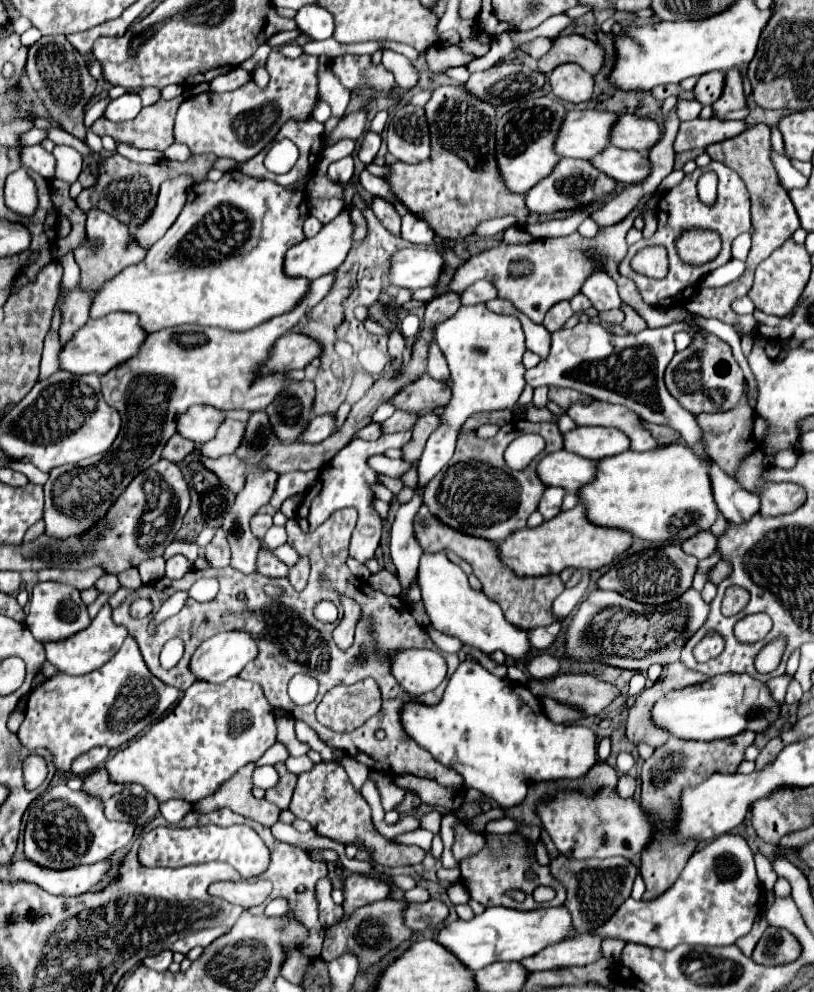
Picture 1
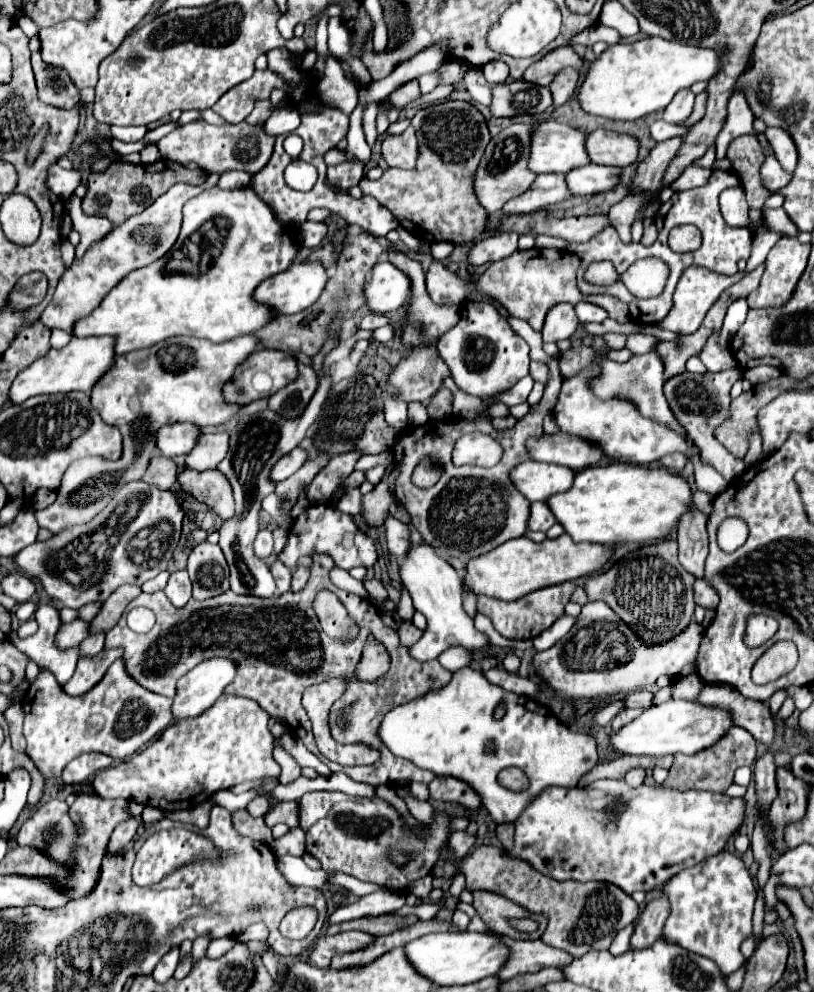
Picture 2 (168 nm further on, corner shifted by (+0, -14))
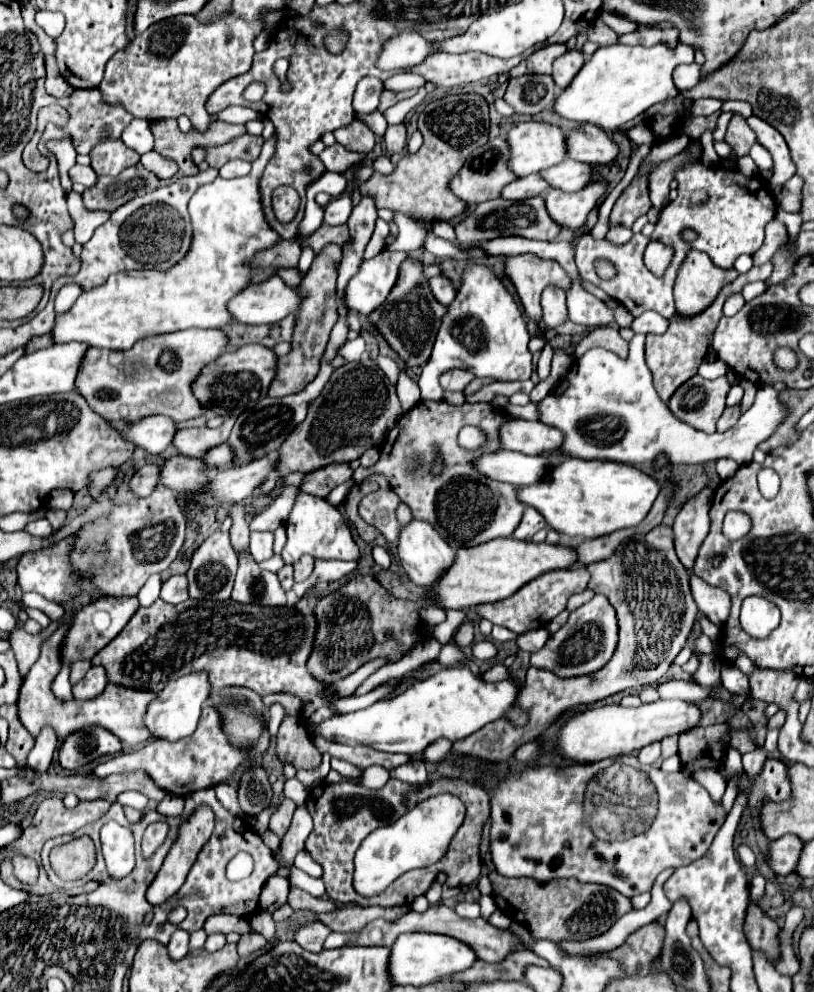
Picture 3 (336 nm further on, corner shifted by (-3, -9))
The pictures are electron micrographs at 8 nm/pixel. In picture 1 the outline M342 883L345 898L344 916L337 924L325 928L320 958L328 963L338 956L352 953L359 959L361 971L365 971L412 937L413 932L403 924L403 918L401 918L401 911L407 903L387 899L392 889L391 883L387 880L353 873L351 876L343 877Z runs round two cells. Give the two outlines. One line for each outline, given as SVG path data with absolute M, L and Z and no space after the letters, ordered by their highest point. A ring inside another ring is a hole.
M357 873L343 877L342 883L345 898L343 901L343 919L348 919L352 912L366 906L366 904L387 899L392 889L391 883L387 880Z
M379 900L358 908L357 911L352 912L348 919L342 919L337 924L325 928L320 958L328 963L338 956L352 953L359 959L361 971L365 971L371 965L380 962L384 955L391 950L398 949L413 935L410 928L403 924L403 918L401 918L401 911L405 906L407 906L406 901Z

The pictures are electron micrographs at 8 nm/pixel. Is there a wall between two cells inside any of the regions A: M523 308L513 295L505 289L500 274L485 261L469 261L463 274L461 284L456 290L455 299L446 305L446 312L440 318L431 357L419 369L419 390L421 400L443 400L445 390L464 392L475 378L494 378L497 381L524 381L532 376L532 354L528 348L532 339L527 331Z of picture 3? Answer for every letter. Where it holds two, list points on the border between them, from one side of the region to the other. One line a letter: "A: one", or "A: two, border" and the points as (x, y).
A: two, border (476, 377), (470, 370), (449, 369), (439, 378), (440, 386), (444, 390)

